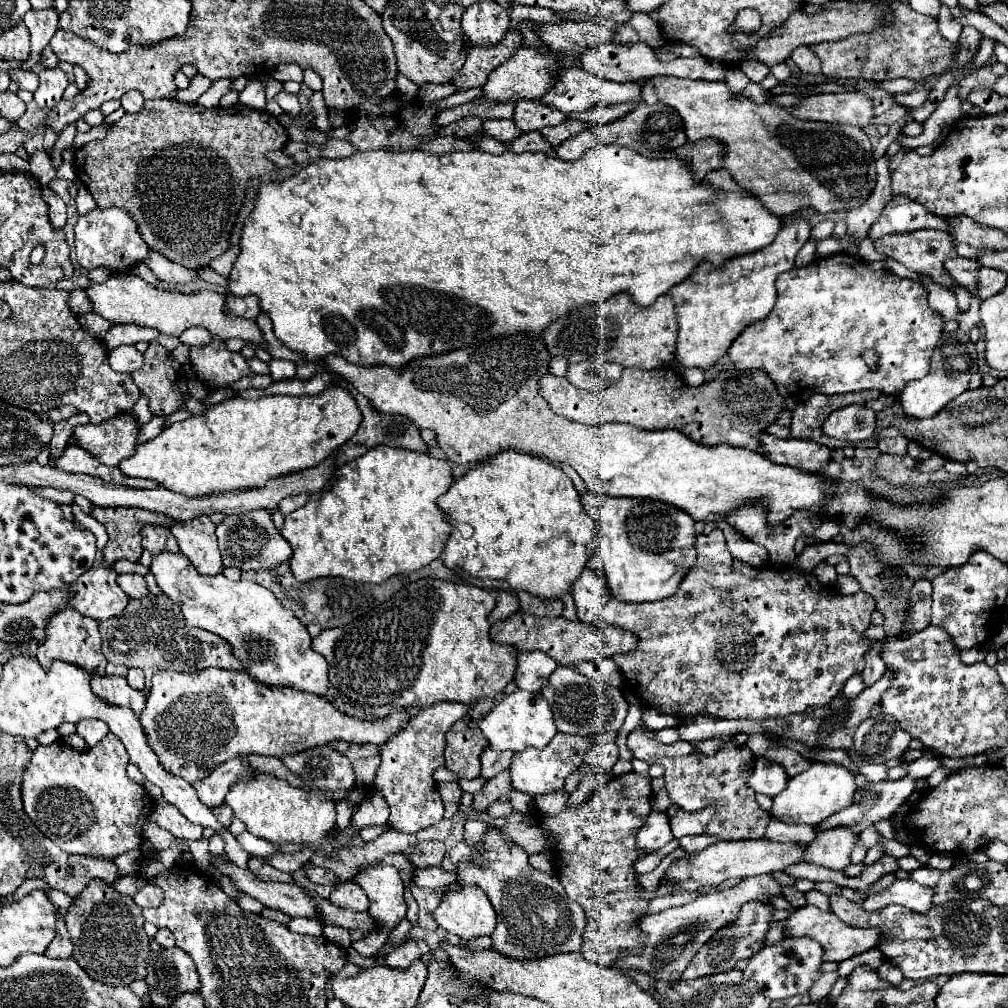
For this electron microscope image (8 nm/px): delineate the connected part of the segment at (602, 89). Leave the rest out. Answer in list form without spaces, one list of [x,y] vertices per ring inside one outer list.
[[[564,67],[558,71],[558,77],[552,85],[550,91],[546,91],[540,99],[542,105],[558,109],[562,113],[570,113],[570,111],[586,111],[592,103],[604,101],[608,105],[618,105],[618,103],[640,103],[642,101],[642,91],[636,83],[612,83],[606,79],[600,79],[588,71],[584,71],[582,67]]]

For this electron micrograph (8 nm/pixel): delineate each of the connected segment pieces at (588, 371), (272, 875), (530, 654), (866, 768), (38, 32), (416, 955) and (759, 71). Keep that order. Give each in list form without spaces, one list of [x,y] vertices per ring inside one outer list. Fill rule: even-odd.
[[[584,361],[576,365],[568,365],[566,379],[584,391],[596,391],[612,385],[620,377],[622,367],[616,363],[598,363],[596,361]]]
[[[250,857],[248,867],[250,867],[250,871],[252,871],[258,879],[262,879],[262,881],[286,881],[286,883],[292,883],[292,875],[290,875],[290,873],[278,871],[278,869],[270,867],[268,863],[264,863],[262,859]]]
[[[520,651],[518,667],[514,673],[514,683],[518,689],[538,693],[548,683],[552,671],[558,667],[554,659],[548,659],[542,651]]]
[[[850,753],[854,763],[858,765],[860,773],[868,779],[868,781],[882,781],[882,779],[888,779],[888,771],[884,765],[870,765],[870,763],[860,763],[860,759],[856,759],[854,753]]]
[[[30,9],[28,15],[24,17],[24,23],[32,35],[32,53],[21,66],[24,70],[32,68],[40,61],[40,51],[46,47],[52,39],[52,35],[58,29],[58,11],[56,9],[46,9],[46,11],[36,11]]]
[[[408,941],[400,947],[396,947],[392,953],[388,953],[386,963],[392,969],[408,969],[416,959],[422,959],[424,955],[430,953],[430,947],[426,945],[426,941]]]
[[[744,61],[744,63],[740,63],[738,67],[750,77],[752,83],[760,83],[760,81],[770,73],[770,67],[766,67],[766,65],[760,63],[760,61]]]

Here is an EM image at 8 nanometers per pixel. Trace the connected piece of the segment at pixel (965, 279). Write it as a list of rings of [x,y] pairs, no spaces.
[[[956,257],[952,259],[952,263],[948,263],[948,273],[962,285],[970,291],[972,297],[978,295],[978,269],[982,265],[976,263],[976,261],[968,261],[968,259],[962,259],[962,257]]]

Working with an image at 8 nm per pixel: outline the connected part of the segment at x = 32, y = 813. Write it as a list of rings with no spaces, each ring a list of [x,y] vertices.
[[[108,733],[100,743],[96,743],[92,749],[84,753],[78,753],[64,741],[38,745],[22,777],[22,799],[26,815],[34,819],[36,827],[66,853],[116,859],[126,851],[138,849],[142,825],[152,811],[152,799],[142,785],[128,779],[126,763],[128,753],[122,747],[120,739],[116,739],[116,735],[112,733]]]

